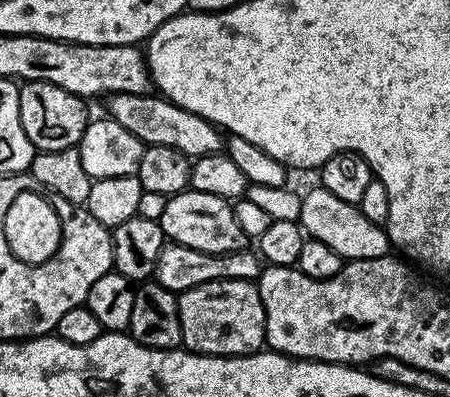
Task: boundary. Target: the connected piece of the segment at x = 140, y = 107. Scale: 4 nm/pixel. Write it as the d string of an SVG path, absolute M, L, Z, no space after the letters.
M117 94L106 101L110 119L121 122L129 134L137 134L144 146L173 146L188 158L208 156L223 152L225 136L211 121L201 118L197 112L190 112L177 106L162 94Z

